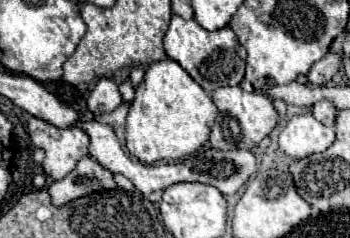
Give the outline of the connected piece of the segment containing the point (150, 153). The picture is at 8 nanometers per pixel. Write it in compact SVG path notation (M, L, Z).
M170 58L152 62L130 104L126 118L126 148L130 156L136 156L144 164L184 158L186 154L202 148L202 144L208 140L216 114L218 108L214 106L212 98L178 62Z

